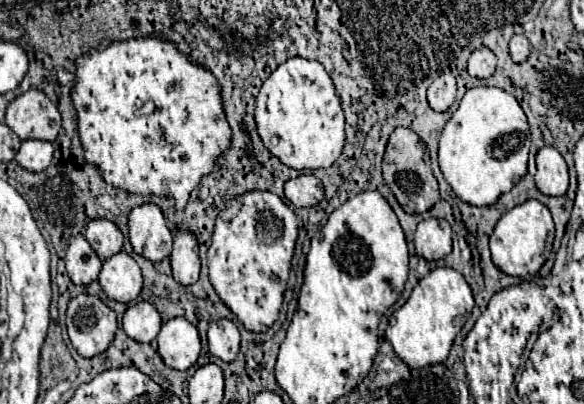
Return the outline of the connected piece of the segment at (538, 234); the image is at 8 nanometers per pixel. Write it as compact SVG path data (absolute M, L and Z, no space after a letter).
M530 199L506 211L498 219L494 233L490 235L492 263L506 275L516 275L516 277L534 275L552 253L552 241L554 241L554 223L548 207L542 205L540 201Z

